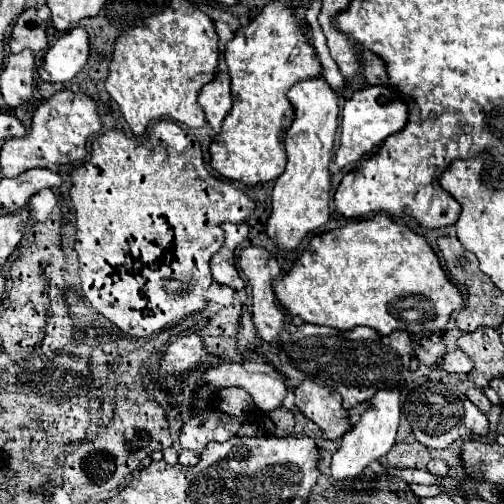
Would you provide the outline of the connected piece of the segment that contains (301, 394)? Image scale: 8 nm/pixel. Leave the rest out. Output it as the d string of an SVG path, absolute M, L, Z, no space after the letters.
M302 381L294 395L296 407L324 431L326 439L340 439L340 435L352 427L338 391L330 391L312 381Z

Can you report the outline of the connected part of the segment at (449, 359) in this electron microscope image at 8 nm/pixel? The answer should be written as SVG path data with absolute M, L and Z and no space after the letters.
M452 351L452 353L446 353L442 361L442 369L448 373L468 373L472 369L472 361L462 351Z

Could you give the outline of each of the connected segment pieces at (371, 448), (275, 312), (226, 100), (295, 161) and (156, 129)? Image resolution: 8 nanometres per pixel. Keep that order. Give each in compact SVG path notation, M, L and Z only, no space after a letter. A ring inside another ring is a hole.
M378 391L372 399L372 409L362 413L362 419L344 435L340 441L340 449L332 455L332 477L340 483L352 481L362 475L362 471L370 465L370 461L376 461L384 457L394 441L396 441L396 429L400 423L400 391Z
M244 247L240 255L240 269L252 287L252 321L258 335L270 343L284 327L284 313L276 301L272 281L280 267L272 253L262 247Z
M218 71L220 75L214 77L212 83L204 87L198 95L198 103L202 105L208 123L216 133L222 131L222 121L232 109L232 95L230 95L230 75L226 71Z
M324 77L296 83L288 91L288 99L296 109L296 117L290 129L284 133L288 165L272 191L272 215L266 225L266 235L280 251L296 249L306 233L322 227L330 219L330 159L340 113L338 99L326 85Z
M158 121L152 125L152 135L150 137L142 137L142 139L130 139L126 137L122 131L108 131L100 137L94 139L92 143L92 153L90 159L86 159L84 163L80 163L76 169L72 169L72 189L70 189L70 197L72 203L76 207L76 227L78 227L78 237L76 237L76 253L80 259L80 279L82 279L82 295L90 301L90 305L104 315L106 319L110 319L120 331L132 335L132 331L136 331L136 327L140 327L140 323L148 323L148 331L152 331L152 323L154 323L154 333L160 329L168 329L172 327L176 321L184 319L186 315L198 313L206 307L206 297L204 293L208 291L208 287L212 285L212 271L210 271L210 257L222 247L224 243L224 231L222 231L222 223L246 223L246 219L232 219L232 191L238 191L238 187L234 187L232 183L216 177L214 173L210 173L206 169L204 163L204 155L200 149L198 139L186 131L184 127L176 125L174 121ZM136 295L144 295L144 297L152 297L156 295L162 303L154 305L152 315L148 315L148 319L144 319L144 307L140 307L140 311L136 311Z

